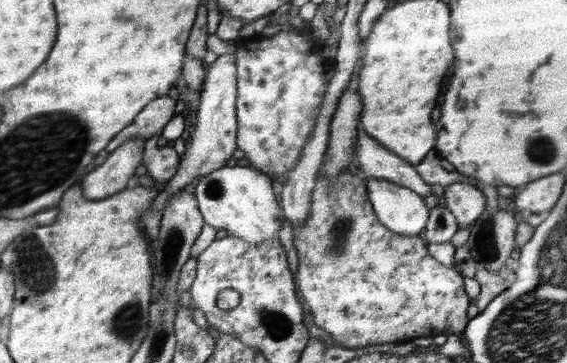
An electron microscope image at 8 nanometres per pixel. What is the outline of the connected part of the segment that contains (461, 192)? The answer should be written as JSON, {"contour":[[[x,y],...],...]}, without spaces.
{"contour":[[[473,181],[453,183],[444,187],[446,208],[455,216],[459,230],[469,228],[486,207],[486,198]]]}

